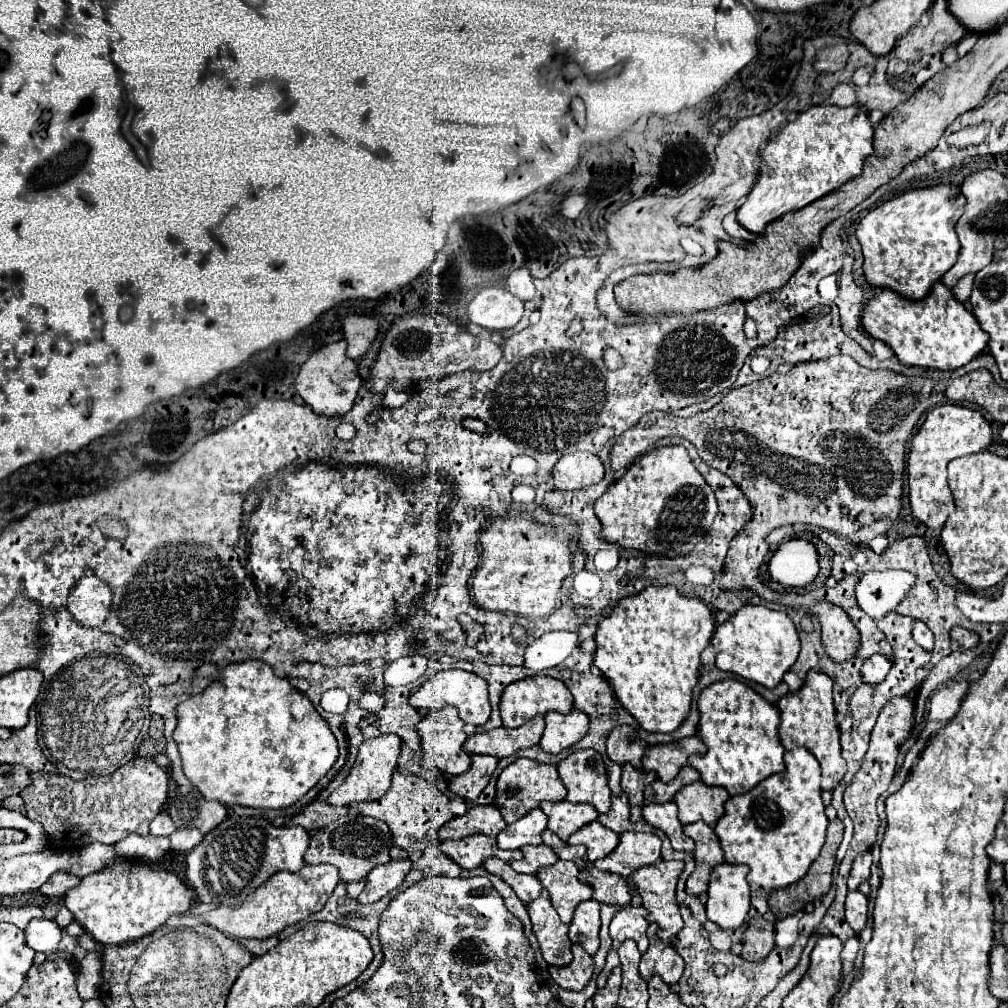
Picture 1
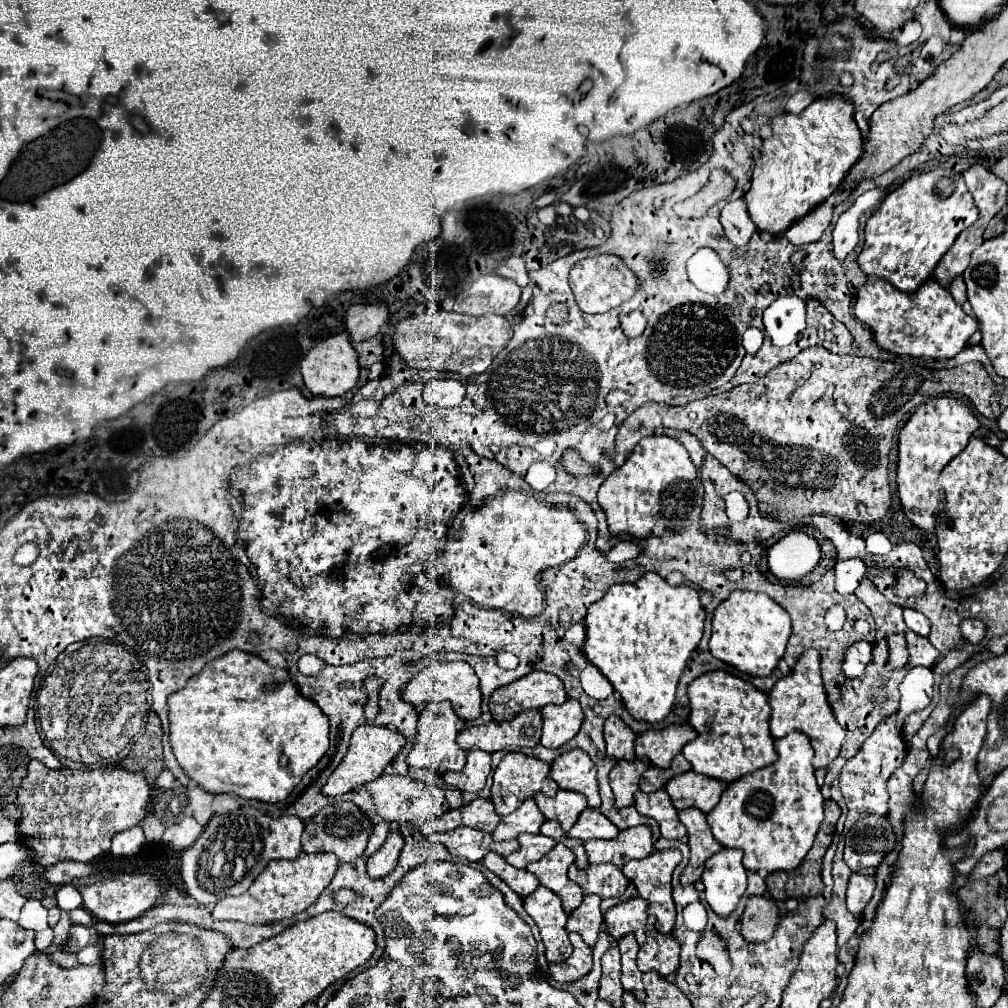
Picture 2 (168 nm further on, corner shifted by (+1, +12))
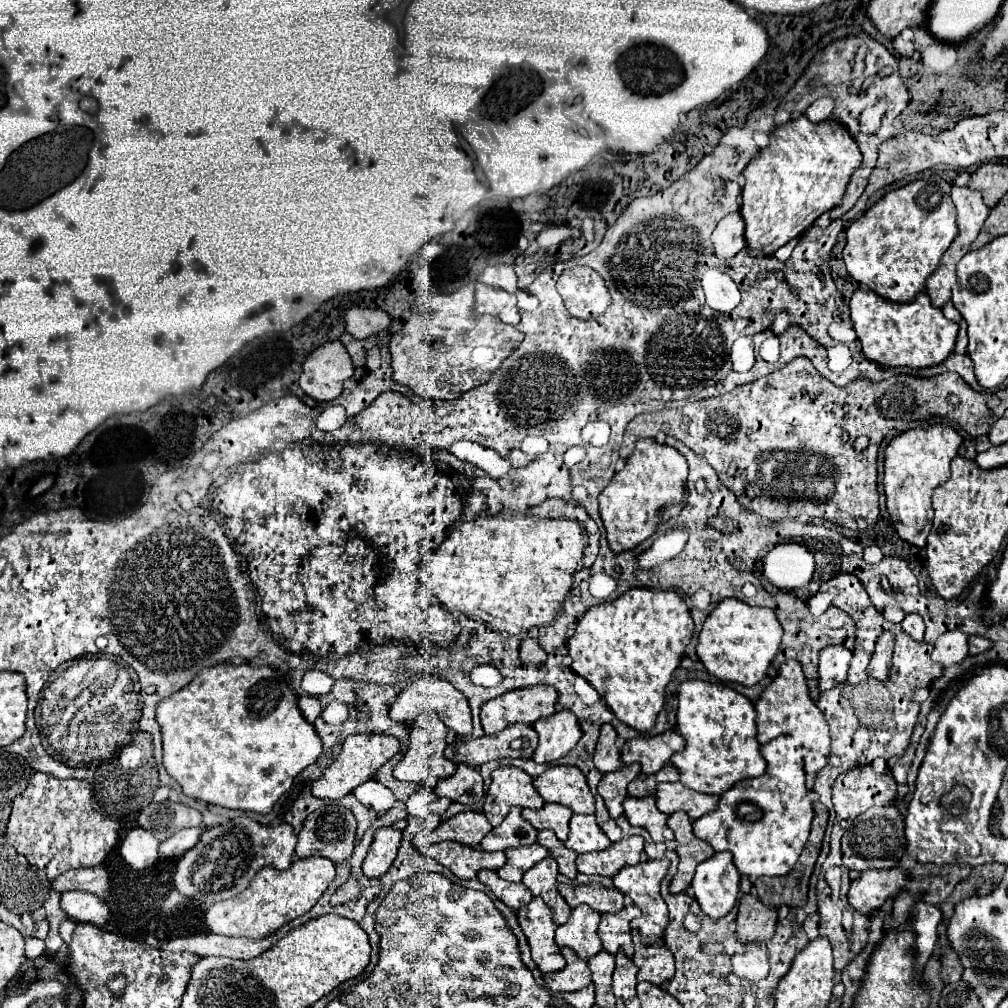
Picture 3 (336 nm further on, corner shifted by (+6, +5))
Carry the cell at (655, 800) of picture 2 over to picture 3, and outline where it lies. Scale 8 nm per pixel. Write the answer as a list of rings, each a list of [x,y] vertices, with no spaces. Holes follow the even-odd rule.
[[[628,796],[624,800],[624,814],[626,814],[626,818],[632,826],[646,828],[654,842],[674,840],[674,832],[670,828],[666,828],[668,816],[664,816],[656,808],[656,798],[654,796],[644,796],[644,798]]]

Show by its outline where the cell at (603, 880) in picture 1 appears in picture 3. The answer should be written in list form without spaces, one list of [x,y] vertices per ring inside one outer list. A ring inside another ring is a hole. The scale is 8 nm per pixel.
[[[590,882],[590,884],[558,884],[560,896],[566,900],[570,908],[580,904],[588,904],[592,910],[606,914],[606,912],[620,912],[624,896],[618,890],[606,888],[604,884]]]

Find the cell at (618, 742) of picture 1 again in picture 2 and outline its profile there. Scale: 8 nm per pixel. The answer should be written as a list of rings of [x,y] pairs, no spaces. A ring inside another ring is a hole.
[[[611,715],[605,721],[605,743],[607,743],[607,755],[615,759],[635,759],[635,733],[629,725],[623,723],[619,715]]]

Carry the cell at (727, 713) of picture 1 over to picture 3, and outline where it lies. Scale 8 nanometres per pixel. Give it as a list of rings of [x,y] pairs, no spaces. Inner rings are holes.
[[[702,680],[682,682],[678,686],[676,724],[678,724],[678,732],[686,740],[686,748],[670,758],[670,762],[680,772],[680,782],[684,786],[688,786],[690,790],[696,790],[702,794],[722,794],[740,780],[762,776],[766,770],[766,764],[764,764],[764,758],[760,756],[760,744],[756,740],[754,716],[756,716],[754,704],[728,686],[710,684],[710,682],[702,682]]]

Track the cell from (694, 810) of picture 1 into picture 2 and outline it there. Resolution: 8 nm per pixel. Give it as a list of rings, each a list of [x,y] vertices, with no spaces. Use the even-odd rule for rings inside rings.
[[[687,771],[669,779],[665,791],[673,801],[673,807],[677,807],[679,811],[687,807],[697,807],[703,813],[709,813],[719,803],[719,797],[725,791],[725,787],[725,781],[717,781],[713,777]]]

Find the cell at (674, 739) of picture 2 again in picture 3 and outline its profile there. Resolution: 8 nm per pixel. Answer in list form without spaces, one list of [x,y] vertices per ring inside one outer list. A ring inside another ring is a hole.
[[[666,730],[650,738],[638,736],[638,738],[626,740],[620,754],[624,764],[638,762],[644,774],[656,774],[670,760],[672,754],[684,750],[684,744],[686,740],[676,730]]]

